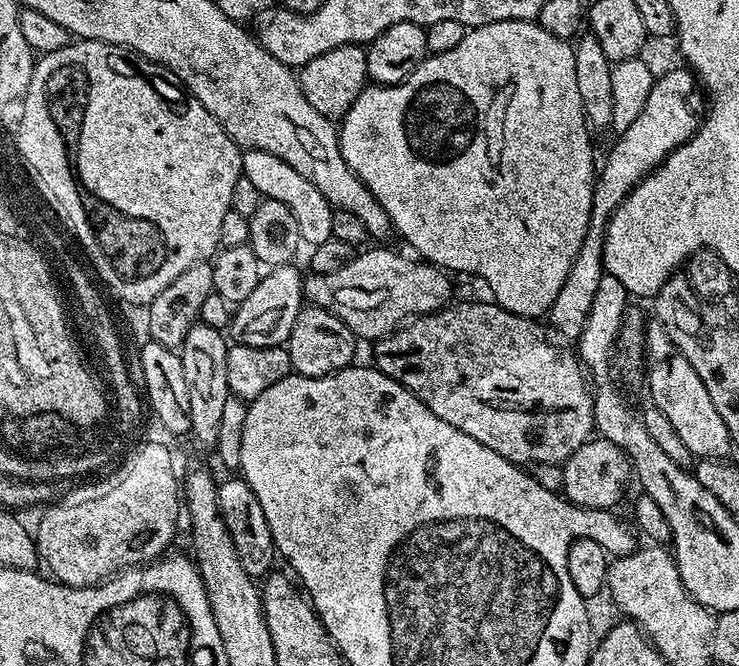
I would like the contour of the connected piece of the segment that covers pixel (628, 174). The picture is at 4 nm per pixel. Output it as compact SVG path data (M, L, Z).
M641 115L630 127L619 133L616 145L608 152L604 160L604 169L599 169L592 189L592 213L588 223L588 232L584 235L584 241L580 247L580 253L568 272L563 286L552 302L550 317L556 332L560 336L572 342L579 341L583 332L584 323L587 322L591 304L594 302L595 291L598 290L600 277L604 271L604 234L608 231L608 223L612 215L618 210L637 184L649 175L656 167L663 163L664 157L677 147L678 140L673 133L667 130L656 132L656 124L648 117Z

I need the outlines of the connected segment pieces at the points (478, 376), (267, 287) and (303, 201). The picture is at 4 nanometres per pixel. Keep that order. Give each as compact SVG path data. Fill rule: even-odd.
M489 302L489 304L454 304L444 306L434 312L417 315L415 318L409 319L403 326L379 337L371 345L371 348L373 347L372 356L376 359L373 360L374 367L382 374L389 376L390 379L398 381L406 391L413 392L429 410L438 414L438 418L442 418L442 422L450 422L450 426L462 430L462 434L470 434L470 438L482 442L482 446L494 450L500 456L505 456L513 464L517 466L528 466L528 463L563 465L573 451L580 448L594 432L592 418L594 402L589 393L588 396L584 393L584 378L580 374L581 365L575 359L572 361L570 357L563 356L558 349L551 348L544 341L543 334L536 329L537 321L535 319L527 316L515 316L513 312L507 312L505 308L500 307L495 302Z
M290 262L275 265L261 277L253 293L239 301L231 315L228 328L229 335L232 334L231 339L235 343L255 348L281 347L287 343L304 302L303 275L298 271L299 267Z
M247 149L241 157L241 171L250 179L265 199L281 201L287 205L299 224L300 239L314 248L326 242L333 233L333 207L314 185L302 178L288 163L268 151Z

